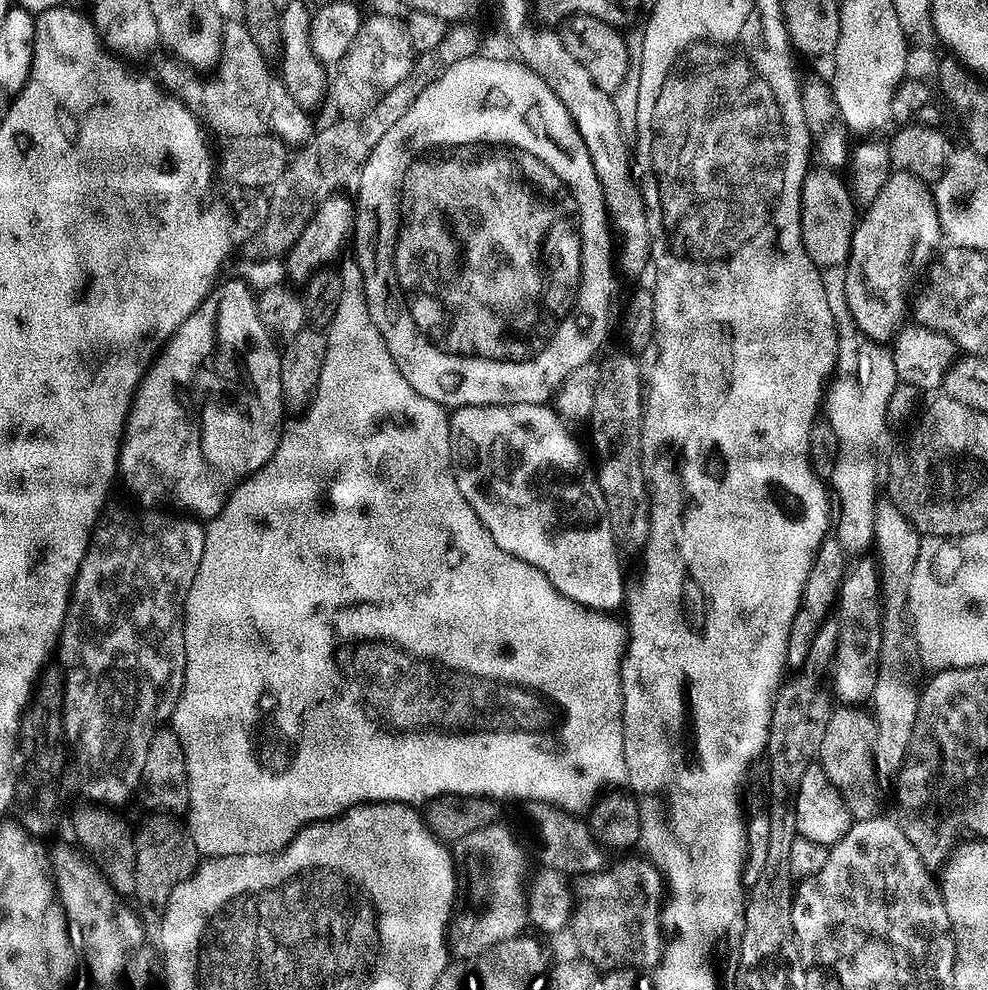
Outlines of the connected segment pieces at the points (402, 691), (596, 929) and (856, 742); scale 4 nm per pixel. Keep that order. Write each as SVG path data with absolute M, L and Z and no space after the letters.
M351 262L344 268L344 289L336 300L336 314L326 328L328 349L322 366L320 381L316 387L316 395L311 404L303 409L296 421L287 425L286 431L280 437L278 450L253 474L244 479L229 496L227 504L218 515L207 521L204 533L206 546L202 550L202 562L198 566L198 574L194 578L194 586L190 586L190 594L184 607L184 633L186 634L186 666L184 667L184 687L180 701L172 712L172 724L176 737L182 742L182 750L186 754L186 774L188 806L186 809L187 825L190 827L194 846L200 851L201 857L214 856L263 856L279 852L290 843L296 833L308 824L316 824L319 820L331 820L357 808L360 804L379 804L391 802L394 804L410 804L424 806L442 796L487 796L497 802L503 800L524 800L531 802L541 800L543 804L553 804L555 808L564 808L573 814L584 814L584 811L600 796L603 788L616 784L625 779L628 767L624 757L624 691L621 688L620 666L626 655L626 628L615 619L615 615L607 612L596 612L581 604L575 604L566 594L562 594L553 586L550 578L542 570L530 566L530 562L522 562L522 558L514 558L514 554L506 554L498 542L486 530L486 526L478 518L478 514L470 506L462 494L456 481L454 471L454 453L452 450L452 435L448 425L449 413L438 402L426 398L410 384L402 374L400 365L394 362L386 342L370 310L368 295L364 292L364 282L360 265Z
M644 858L616 874L607 872L606 870L590 872L577 879L580 881L576 884L576 892L574 888L574 917L571 919L570 928L576 931L576 944L580 947L579 955L601 970L655 969L660 962L660 957L664 954L666 943L666 929L662 923L666 899L664 875L656 869L655 864Z
M860 706L837 707L829 718L820 746L822 758L824 756L822 767L857 821L868 820L882 812L880 784L876 781L876 755L872 752L872 746L876 743L876 721L871 711L864 711L868 710Z

